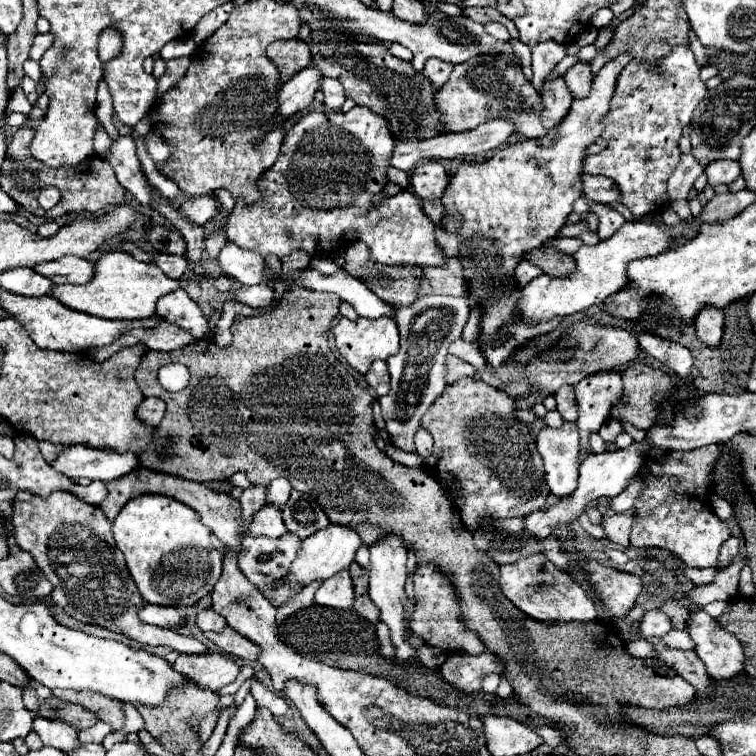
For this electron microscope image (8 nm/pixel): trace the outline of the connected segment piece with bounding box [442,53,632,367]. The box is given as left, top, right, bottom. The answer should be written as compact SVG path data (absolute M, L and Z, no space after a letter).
M622 53L618 59L608 61L594 77L590 95L586 99L574 99L563 121L548 130L545 136L512 143L484 161L462 159L456 175L444 191L444 229L456 231L464 237L460 259L464 265L464 277L470 283L470 299L472 303L482 301L484 305L480 341L486 341L500 331L512 333L506 347L502 345L486 353L486 359L494 367L510 357L510 353L522 343L552 331L560 323L560 319L554 319L536 327L526 327L516 319L514 307L518 303L520 289L516 287L512 273L526 251L556 237L566 215L572 213L574 201L582 197L582 161L586 157L586 149L604 131L602 119L606 117L618 75L630 59L630 53Z

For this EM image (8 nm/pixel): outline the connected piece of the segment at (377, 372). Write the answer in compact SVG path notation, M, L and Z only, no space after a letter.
M376 361L364 377L366 377L366 383L368 383L380 397L390 391L390 373L388 373L388 367L386 367L386 361Z

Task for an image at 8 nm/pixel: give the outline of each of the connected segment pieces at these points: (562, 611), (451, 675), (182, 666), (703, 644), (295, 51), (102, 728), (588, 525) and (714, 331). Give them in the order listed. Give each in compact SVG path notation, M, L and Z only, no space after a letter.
M532 555L528 559L516 561L512 565L502 565L500 567L500 589L520 611L524 611L532 619L540 619L540 621L594 621L598 617L598 607L590 597L586 597L586 591L566 571L554 567L554 563L550 563L544 555Z
M486 651L482 655L450 655L446 663L440 667L442 679L450 685L472 693L478 691L482 685L484 675L488 673L504 673L504 663L498 655Z
M212 649L200 655L180 653L174 663L174 669L210 691L232 683L240 673L240 665L230 659L230 655L222 655L220 651Z
M702 607L690 609L686 631L694 639L696 653L712 679L730 679L742 671L744 651L740 641Z
M288 39L288 41L274 41L268 45L266 55L280 65L282 81L288 81L294 73L308 67L310 61L310 43L302 39Z
M98 721L93 727L78 733L78 739L81 743L100 744L104 738L112 733L113 730L108 728L108 725L102 721Z
M586 512L582 513L578 518L583 529L595 538L606 538L606 534L601 525L594 525L590 522Z
M702 307L696 315L696 333L702 339L702 343L716 347L722 339L722 327L724 327L724 313L718 307Z

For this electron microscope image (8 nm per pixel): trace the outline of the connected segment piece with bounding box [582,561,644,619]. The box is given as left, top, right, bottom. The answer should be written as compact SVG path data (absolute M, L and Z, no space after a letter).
M596 561L582 563L582 569L590 575L590 583L606 605L606 619L616 619L630 611L630 607L636 603L638 595L644 589L642 577L634 573L618 571Z

